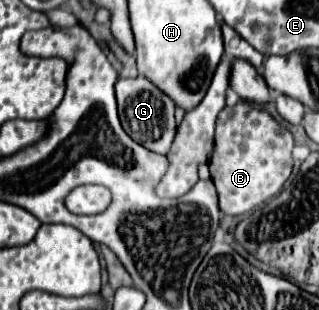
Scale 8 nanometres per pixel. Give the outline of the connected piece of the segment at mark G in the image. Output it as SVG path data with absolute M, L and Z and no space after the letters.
M144 76L118 80L116 82L116 100L118 100L120 122L122 122L122 128L128 132L128 136L152 152L166 154L170 150L174 134L176 134L174 102Z

